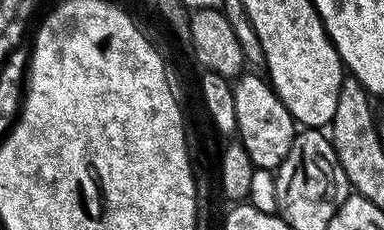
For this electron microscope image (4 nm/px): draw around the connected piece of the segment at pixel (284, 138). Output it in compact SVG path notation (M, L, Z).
M249 71L243 72L233 82L235 95L237 140L246 148L255 169L277 170L278 164L288 155L294 142L296 122L274 93L265 76L257 77Z

